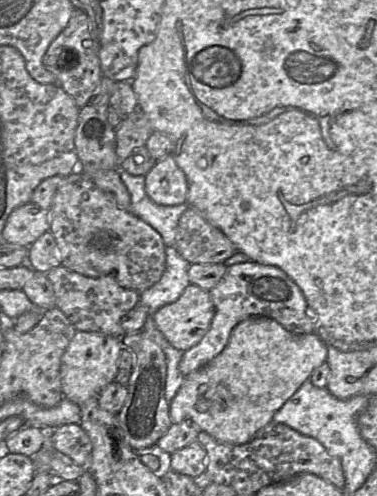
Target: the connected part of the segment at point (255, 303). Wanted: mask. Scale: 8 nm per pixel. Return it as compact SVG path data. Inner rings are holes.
M253 261L229 266L209 292L215 309L214 317L201 341L183 353L178 368L184 376L202 368L221 353L235 326L249 317L271 318L294 334L310 334L314 331L315 316L304 294L298 285L276 266Z

